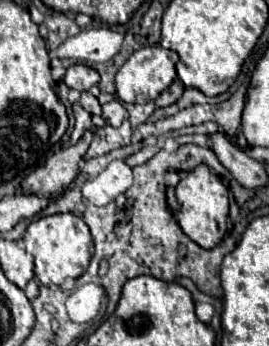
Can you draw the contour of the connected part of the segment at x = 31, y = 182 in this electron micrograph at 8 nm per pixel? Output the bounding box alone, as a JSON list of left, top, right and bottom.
[20,131,92,197]

